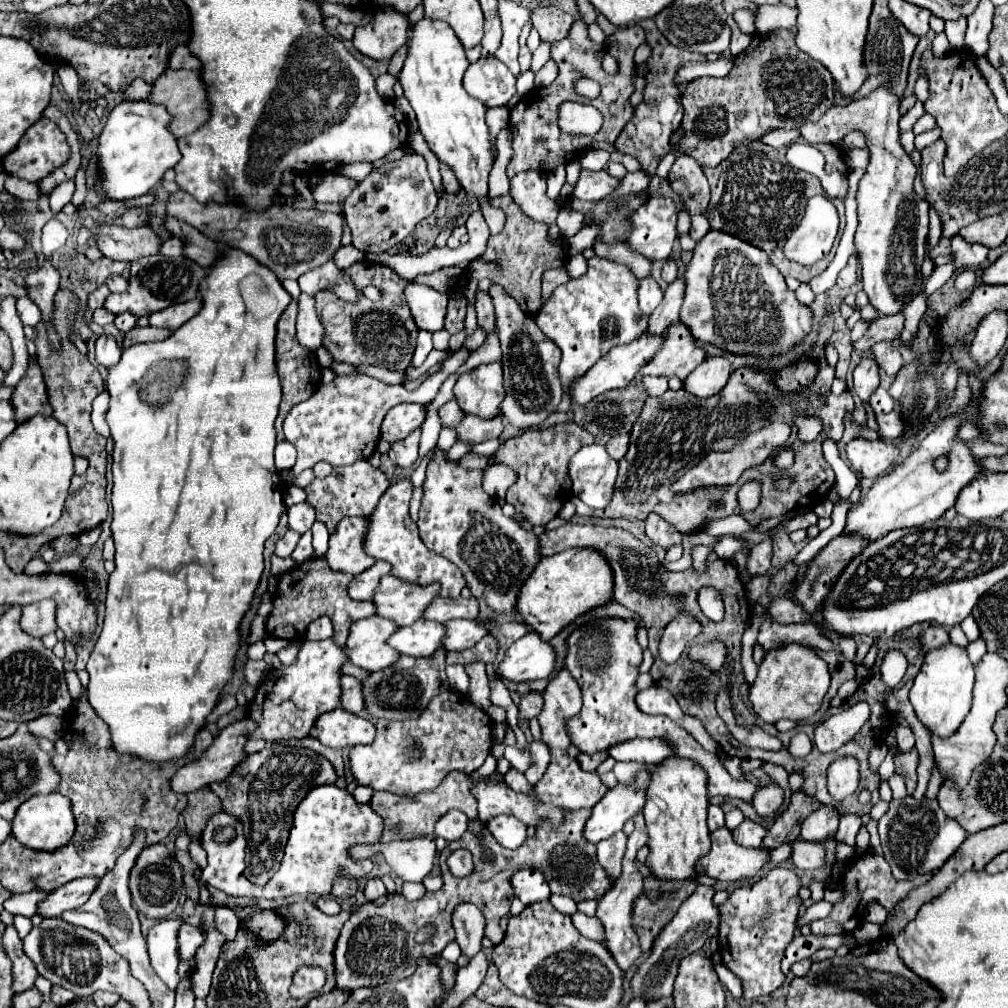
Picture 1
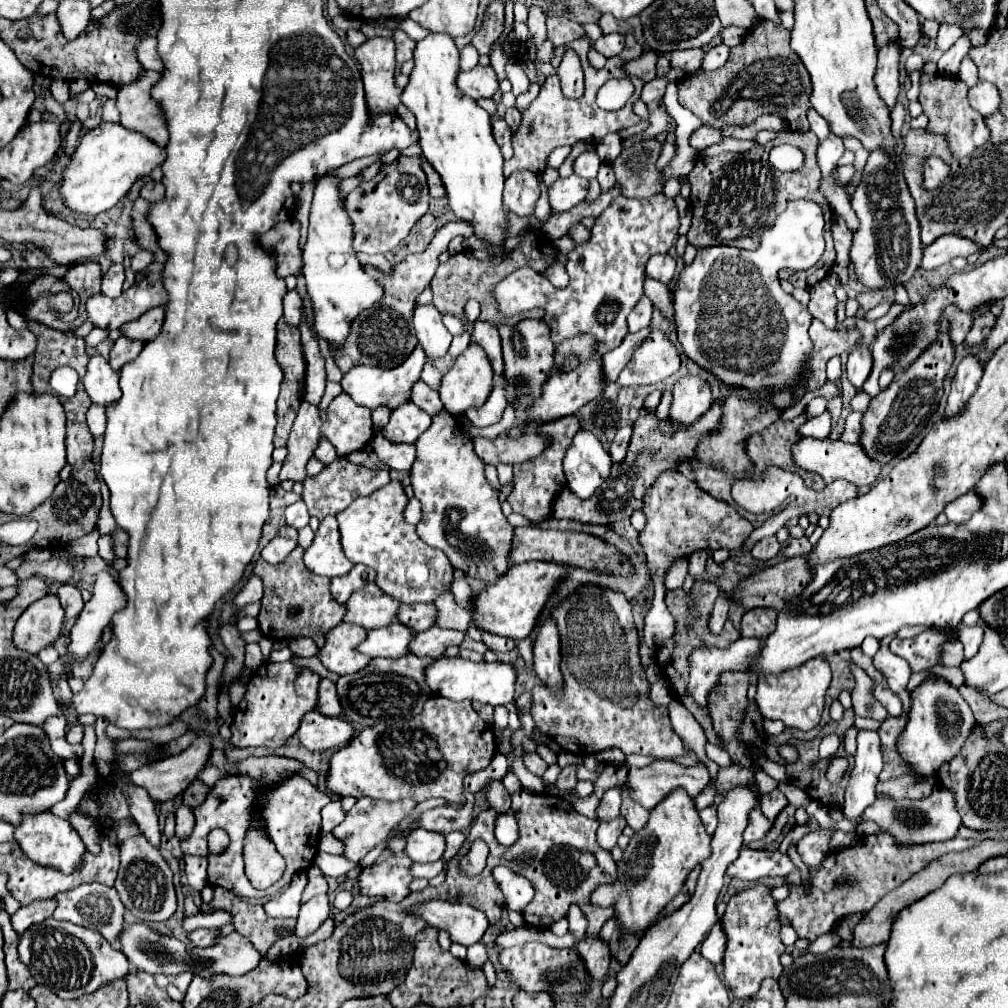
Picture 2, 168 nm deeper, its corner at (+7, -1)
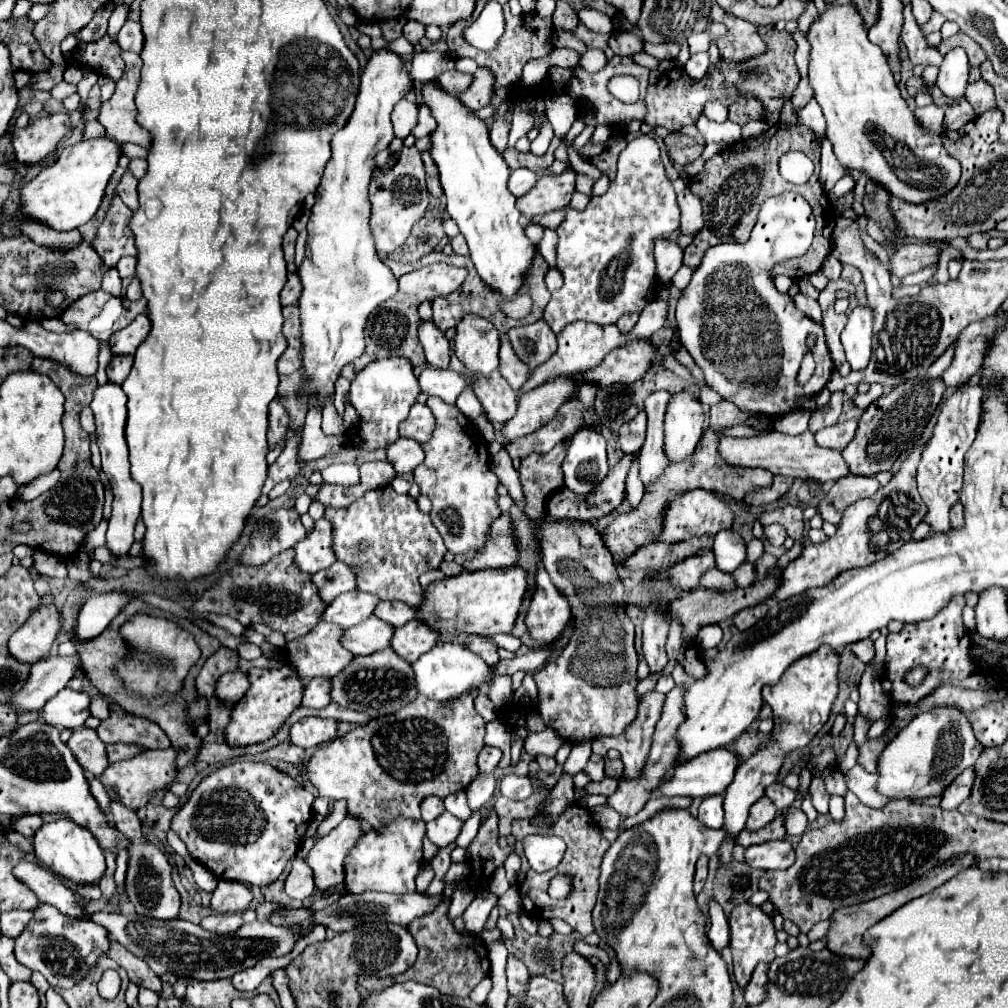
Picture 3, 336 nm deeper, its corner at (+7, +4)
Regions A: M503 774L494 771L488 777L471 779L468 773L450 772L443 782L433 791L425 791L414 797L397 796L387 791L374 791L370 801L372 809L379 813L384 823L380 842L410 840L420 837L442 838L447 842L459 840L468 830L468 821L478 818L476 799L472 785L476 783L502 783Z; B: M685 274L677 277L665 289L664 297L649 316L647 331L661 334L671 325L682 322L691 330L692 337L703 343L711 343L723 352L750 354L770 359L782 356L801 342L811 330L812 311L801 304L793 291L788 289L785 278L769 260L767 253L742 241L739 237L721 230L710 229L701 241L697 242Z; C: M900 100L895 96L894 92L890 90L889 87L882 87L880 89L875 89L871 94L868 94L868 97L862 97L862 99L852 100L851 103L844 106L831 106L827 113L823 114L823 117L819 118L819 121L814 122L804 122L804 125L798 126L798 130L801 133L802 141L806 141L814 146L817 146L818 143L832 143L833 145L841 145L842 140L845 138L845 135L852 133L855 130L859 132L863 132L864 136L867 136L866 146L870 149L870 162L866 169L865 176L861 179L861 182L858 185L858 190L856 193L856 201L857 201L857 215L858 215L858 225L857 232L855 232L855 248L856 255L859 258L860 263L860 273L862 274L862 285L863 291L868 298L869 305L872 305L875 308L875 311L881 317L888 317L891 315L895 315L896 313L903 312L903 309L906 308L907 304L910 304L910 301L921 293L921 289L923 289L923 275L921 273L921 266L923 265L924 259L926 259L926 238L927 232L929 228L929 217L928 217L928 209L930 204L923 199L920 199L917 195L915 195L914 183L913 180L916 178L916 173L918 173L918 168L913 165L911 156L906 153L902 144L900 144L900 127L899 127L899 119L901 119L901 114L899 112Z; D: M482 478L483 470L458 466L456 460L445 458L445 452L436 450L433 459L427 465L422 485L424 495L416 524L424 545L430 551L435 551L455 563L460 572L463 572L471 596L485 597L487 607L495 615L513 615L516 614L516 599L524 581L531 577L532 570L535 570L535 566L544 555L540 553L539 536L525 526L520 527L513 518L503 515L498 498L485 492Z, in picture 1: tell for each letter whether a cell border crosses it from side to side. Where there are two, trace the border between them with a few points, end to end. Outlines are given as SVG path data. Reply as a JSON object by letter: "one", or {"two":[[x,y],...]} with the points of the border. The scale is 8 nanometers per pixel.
{"A":{"two":[[470,818],[457,809],[447,811],[434,825],[434,834],[436,836]]},"B":{"two":[[684,275],[683,283],[685,289],[679,310],[680,321]]},"C":"one","D":"one"}

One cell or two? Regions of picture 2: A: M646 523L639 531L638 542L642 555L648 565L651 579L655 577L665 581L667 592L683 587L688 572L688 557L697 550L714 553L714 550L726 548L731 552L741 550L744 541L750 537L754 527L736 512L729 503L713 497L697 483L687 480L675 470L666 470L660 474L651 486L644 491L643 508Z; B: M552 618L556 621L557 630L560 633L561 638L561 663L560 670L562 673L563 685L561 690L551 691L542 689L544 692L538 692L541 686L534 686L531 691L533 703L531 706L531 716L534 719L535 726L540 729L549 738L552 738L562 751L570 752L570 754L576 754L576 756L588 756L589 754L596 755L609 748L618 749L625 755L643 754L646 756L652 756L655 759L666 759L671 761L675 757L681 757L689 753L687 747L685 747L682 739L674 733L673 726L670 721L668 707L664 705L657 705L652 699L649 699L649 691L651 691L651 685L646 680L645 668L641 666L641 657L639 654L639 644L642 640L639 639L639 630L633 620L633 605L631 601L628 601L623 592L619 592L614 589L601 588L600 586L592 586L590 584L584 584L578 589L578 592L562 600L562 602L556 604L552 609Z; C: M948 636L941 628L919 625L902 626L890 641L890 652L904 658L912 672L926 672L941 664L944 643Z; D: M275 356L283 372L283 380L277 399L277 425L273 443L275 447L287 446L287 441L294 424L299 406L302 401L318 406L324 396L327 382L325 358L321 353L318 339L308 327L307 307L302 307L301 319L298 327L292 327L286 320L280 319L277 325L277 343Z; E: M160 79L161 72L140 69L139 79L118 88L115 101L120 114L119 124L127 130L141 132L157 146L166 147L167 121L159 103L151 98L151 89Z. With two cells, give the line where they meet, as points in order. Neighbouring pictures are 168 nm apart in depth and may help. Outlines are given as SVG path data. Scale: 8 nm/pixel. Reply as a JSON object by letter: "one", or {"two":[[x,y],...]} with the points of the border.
{"A":{"two":[[686,560],[678,559],[665,572],[665,580]]},"B":"one","C":{"two":[[927,629],[902,640],[895,636]]},"D":{"two":[[297,327],[304,362],[303,400]]},"E":"one"}

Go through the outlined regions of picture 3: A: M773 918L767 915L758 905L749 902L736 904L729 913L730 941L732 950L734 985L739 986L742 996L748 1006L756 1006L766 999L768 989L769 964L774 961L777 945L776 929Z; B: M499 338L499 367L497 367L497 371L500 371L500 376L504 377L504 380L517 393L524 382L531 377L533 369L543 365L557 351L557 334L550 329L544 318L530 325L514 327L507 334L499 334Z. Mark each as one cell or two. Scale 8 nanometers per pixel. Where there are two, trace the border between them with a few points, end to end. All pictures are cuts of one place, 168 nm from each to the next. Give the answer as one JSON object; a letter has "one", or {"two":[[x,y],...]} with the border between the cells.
{"A":{"two":[[768,964],[766,962],[760,963],[753,970],[749,981],[741,991]]},"B":{"two":[[507,334],[512,352],[532,370]]}}

